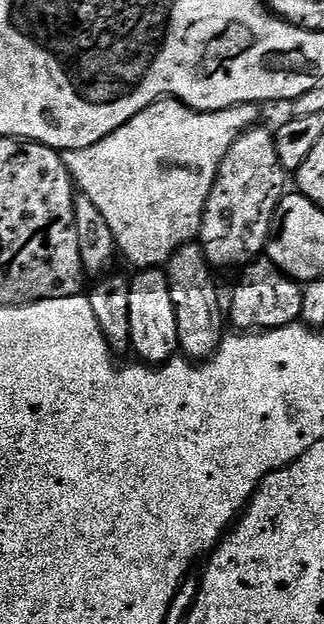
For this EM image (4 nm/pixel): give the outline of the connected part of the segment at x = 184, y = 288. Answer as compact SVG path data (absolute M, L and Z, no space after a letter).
M200 243L185 244L173 252L167 265L167 275L171 286L171 306L175 306L175 326L179 330L178 349L194 362L204 362L210 356L216 356L217 347L227 335L227 312L223 307L223 296L217 293L217 284L213 281L214 265L210 264Z

